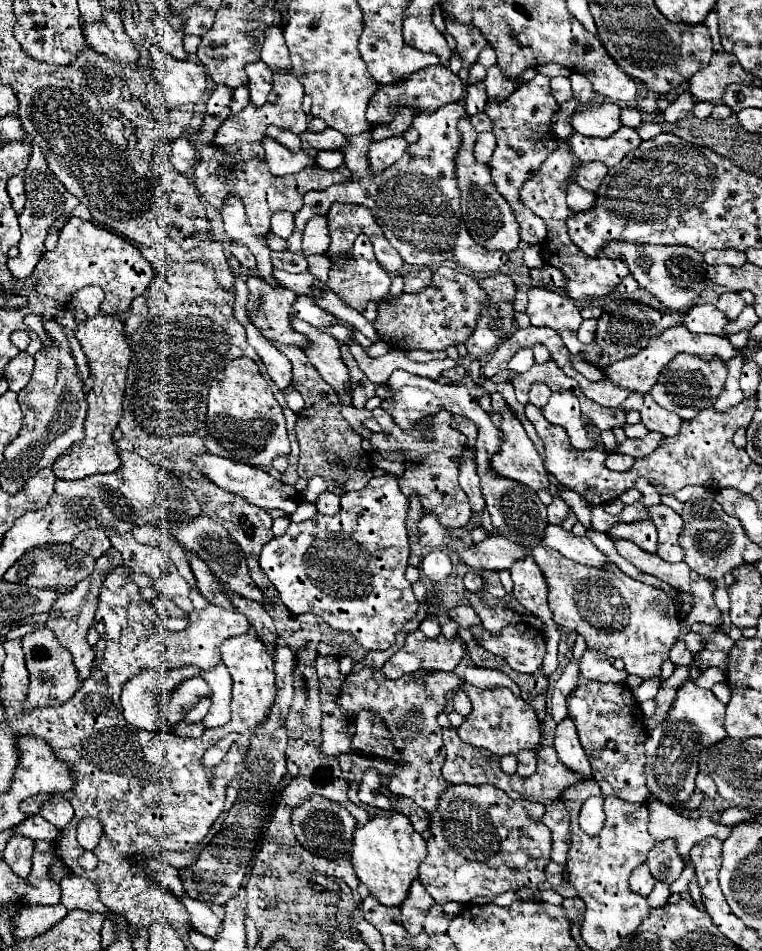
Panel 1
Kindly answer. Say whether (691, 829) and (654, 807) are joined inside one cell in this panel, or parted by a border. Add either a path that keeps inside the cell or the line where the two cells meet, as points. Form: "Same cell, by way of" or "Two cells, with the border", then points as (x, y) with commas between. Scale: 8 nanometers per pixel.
Same cell, by way of (673, 822)

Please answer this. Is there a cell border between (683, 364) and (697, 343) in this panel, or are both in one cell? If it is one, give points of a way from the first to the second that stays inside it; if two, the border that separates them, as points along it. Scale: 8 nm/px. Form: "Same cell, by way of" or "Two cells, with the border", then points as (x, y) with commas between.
Two cells, with the border (649, 392), (658, 382), (662, 371), (667, 369), (671, 360), (679, 354), (690, 354), (704, 361), (714, 359), (724, 361)

